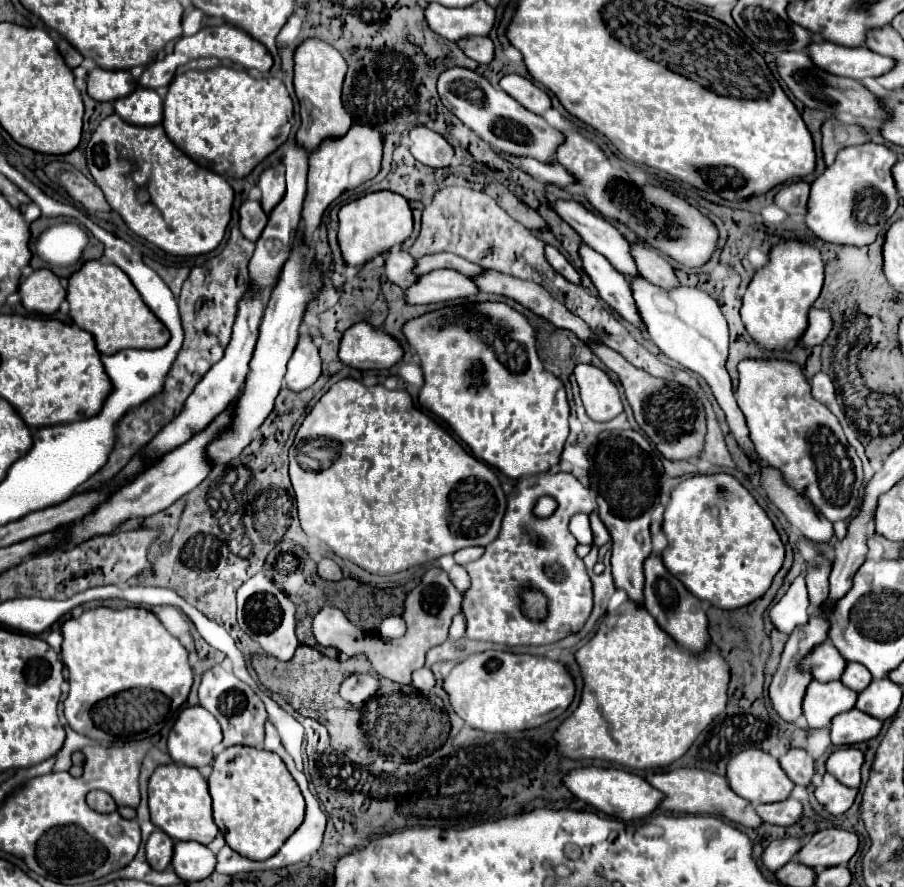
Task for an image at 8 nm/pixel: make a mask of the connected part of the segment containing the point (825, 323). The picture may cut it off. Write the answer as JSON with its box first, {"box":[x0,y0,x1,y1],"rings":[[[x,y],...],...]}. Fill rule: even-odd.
{"box":[800,308,830,346],"rings":[[[812,308],[808,314],[808,328],[800,338],[802,346],[816,346],[826,340],[830,334],[830,314],[826,310]]]}

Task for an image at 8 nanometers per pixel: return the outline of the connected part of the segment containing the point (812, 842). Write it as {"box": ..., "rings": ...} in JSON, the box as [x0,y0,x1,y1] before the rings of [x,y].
{"box":[796,828,858,870],"rings":[[[828,828],[816,832],[796,854],[796,860],[812,870],[846,864],[858,848],[858,836],[842,828]]]}

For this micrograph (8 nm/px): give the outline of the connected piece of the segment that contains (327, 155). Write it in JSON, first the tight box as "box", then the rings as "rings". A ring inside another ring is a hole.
{"box":[302,124,382,246],"rings":[[[358,124],[352,126],[348,136],[342,140],[324,140],[316,152],[308,156],[308,192],[302,208],[302,240],[306,246],[312,244],[312,232],[320,226],[324,210],[344,192],[354,190],[366,180],[374,178],[380,170],[382,158],[382,136],[376,128],[362,128]]]}

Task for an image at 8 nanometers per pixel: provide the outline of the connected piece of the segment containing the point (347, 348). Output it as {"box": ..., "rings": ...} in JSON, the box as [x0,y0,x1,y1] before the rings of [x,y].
{"box":[340,322,404,370],"rings":[[[368,322],[350,326],[340,342],[340,360],[360,370],[392,368],[404,356],[402,344]]]}

